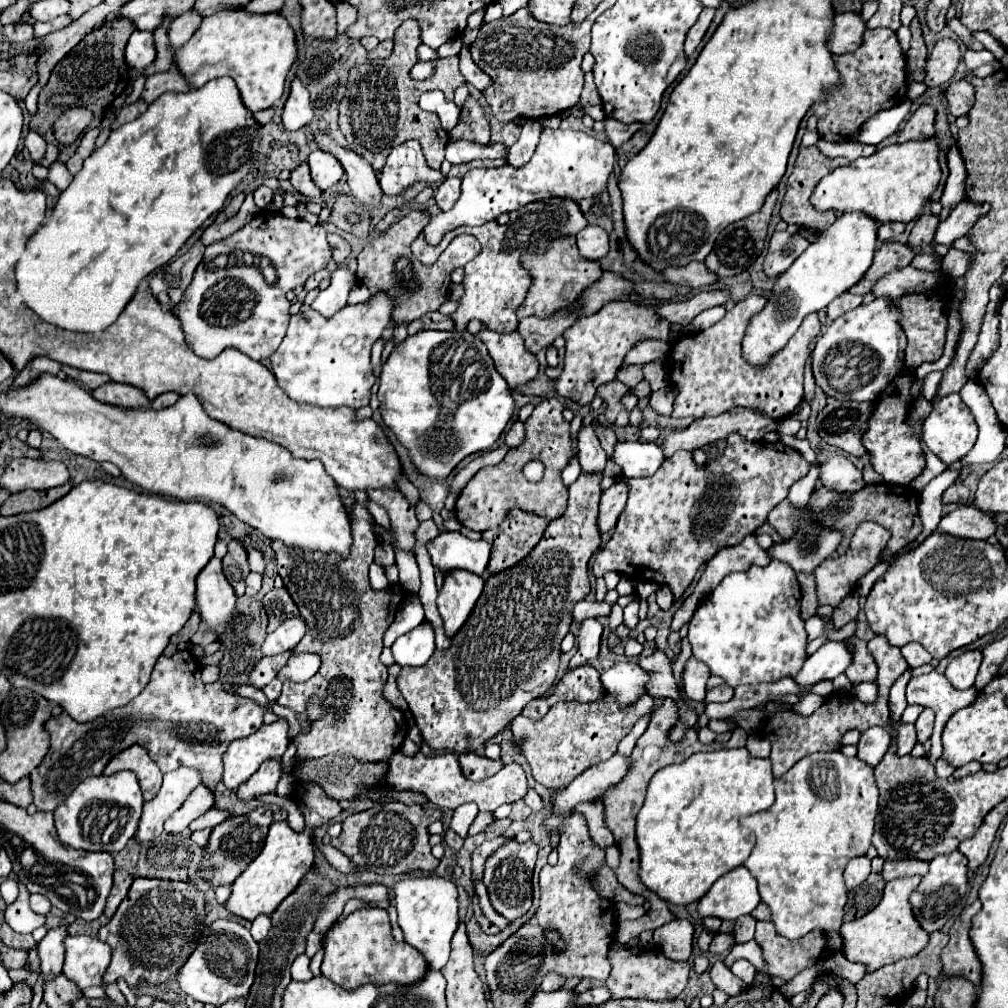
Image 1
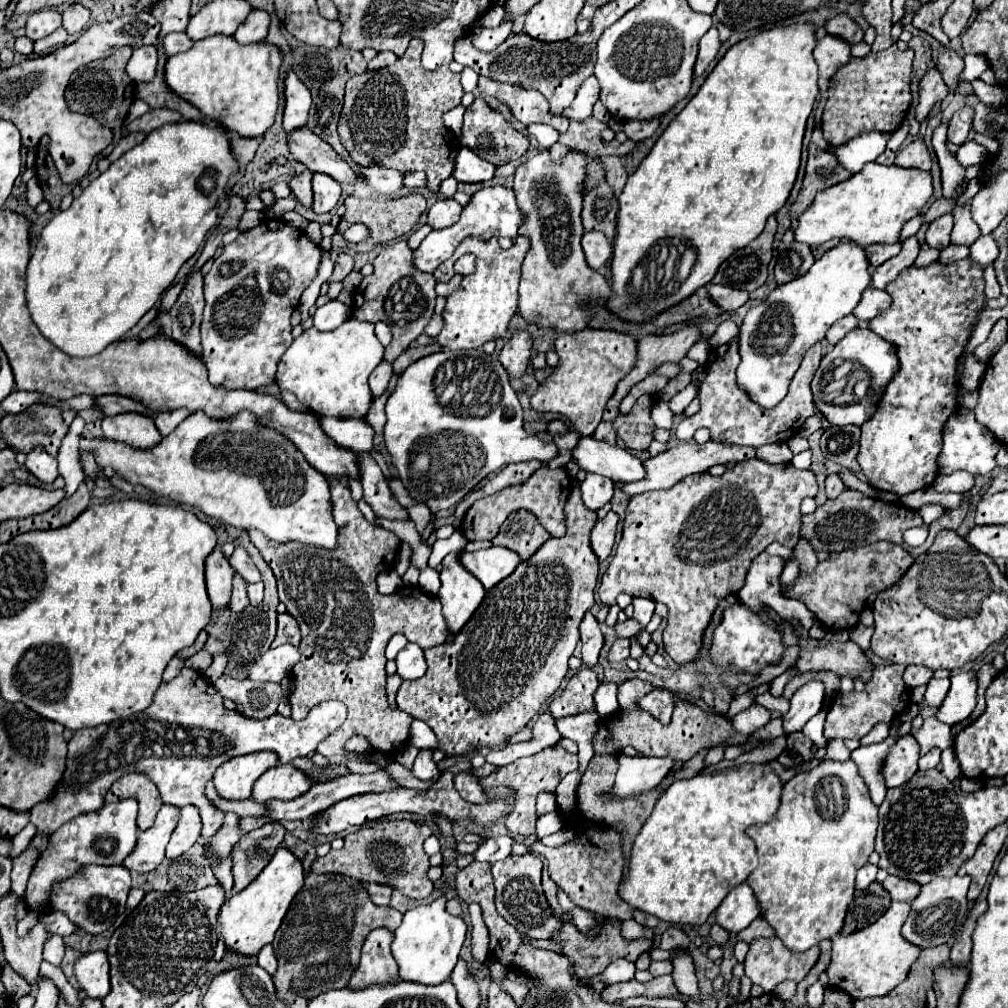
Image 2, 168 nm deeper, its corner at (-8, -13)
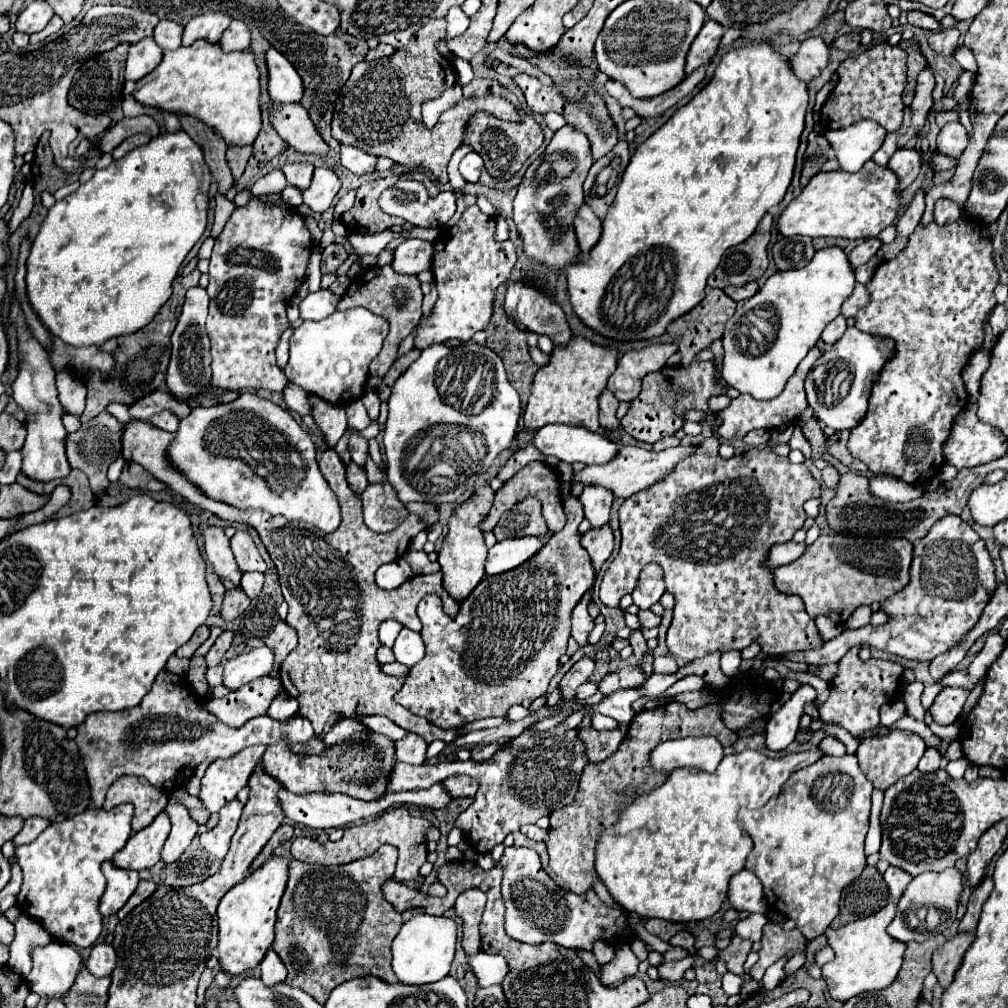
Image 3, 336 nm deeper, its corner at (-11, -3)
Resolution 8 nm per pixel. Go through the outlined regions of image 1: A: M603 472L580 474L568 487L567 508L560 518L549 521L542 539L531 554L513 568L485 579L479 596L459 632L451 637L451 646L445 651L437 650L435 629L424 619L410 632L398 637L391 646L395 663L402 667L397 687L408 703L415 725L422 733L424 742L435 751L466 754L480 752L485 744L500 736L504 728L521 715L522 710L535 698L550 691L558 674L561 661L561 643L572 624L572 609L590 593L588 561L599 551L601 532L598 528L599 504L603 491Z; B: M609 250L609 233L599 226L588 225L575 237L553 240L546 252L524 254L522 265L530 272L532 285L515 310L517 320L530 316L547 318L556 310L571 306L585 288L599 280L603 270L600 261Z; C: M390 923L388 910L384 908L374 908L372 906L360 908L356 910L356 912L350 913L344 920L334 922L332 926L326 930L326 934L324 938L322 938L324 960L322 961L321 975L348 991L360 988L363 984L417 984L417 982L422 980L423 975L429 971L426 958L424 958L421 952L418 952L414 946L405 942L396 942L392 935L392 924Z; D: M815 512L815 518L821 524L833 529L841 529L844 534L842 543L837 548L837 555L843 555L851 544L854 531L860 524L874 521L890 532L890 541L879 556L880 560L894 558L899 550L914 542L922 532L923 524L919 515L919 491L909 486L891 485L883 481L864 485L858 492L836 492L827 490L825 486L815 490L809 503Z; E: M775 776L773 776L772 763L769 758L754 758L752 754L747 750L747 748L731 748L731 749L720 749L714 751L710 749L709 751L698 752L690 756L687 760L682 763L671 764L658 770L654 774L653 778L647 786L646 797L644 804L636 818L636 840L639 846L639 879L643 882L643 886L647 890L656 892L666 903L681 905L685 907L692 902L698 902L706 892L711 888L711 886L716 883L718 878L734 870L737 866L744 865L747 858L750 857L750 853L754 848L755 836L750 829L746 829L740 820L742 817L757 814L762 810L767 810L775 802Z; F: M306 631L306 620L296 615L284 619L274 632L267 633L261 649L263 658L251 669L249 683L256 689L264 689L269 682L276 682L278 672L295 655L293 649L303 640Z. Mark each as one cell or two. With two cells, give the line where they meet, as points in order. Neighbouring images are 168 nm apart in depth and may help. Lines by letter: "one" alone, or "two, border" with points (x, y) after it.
A: two, border (436, 648), (431, 656), (421, 665), (402, 667)
B: two, border (575, 237), (577, 250), (586, 259), (599, 262)
C: one
D: one
E: one
F: two, border (292, 650), (277, 654), (263, 656)

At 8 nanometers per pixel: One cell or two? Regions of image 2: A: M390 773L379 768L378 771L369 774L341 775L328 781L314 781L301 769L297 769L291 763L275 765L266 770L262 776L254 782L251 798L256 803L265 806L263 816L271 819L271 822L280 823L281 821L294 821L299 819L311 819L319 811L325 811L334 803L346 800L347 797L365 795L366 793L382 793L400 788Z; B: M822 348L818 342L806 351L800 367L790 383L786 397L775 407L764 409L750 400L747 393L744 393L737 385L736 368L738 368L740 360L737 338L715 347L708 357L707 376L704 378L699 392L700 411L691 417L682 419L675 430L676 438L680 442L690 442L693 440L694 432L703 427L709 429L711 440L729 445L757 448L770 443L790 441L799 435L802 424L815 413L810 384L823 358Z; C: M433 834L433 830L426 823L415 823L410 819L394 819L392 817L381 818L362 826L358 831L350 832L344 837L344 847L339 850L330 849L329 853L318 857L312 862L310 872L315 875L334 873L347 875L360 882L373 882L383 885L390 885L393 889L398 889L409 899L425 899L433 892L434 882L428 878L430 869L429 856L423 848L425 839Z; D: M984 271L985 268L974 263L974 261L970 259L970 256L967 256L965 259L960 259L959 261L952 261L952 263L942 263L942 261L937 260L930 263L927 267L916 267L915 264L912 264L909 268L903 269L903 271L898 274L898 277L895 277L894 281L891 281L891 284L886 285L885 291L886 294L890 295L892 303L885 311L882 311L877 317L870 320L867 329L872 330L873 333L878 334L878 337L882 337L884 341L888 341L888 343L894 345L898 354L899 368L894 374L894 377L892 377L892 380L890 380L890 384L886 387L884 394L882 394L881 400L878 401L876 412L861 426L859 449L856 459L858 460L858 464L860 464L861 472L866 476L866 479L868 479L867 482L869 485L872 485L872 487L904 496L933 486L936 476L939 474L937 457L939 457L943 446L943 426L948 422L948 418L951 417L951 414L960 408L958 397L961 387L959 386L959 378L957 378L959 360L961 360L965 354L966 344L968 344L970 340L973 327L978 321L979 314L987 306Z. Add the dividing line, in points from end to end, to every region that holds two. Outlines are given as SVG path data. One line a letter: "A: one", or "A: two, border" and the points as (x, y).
A: two, border (317, 782), (305, 793), (294, 798), (289, 800), (268, 799), (263, 804)
B: one
C: one
D: one

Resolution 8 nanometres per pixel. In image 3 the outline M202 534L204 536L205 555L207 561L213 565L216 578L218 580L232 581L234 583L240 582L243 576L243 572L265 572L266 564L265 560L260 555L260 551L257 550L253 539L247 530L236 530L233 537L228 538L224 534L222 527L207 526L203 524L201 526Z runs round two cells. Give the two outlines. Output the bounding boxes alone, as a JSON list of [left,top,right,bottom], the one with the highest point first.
[[201,526,243,583],[230,530,266,572]]

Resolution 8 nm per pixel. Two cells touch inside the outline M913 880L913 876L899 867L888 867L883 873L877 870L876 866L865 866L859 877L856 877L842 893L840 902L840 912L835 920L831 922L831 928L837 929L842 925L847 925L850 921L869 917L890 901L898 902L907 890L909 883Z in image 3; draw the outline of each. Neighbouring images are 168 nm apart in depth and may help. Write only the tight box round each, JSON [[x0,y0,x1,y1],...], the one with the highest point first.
[[831,866,891,929],[882,866,913,902]]

